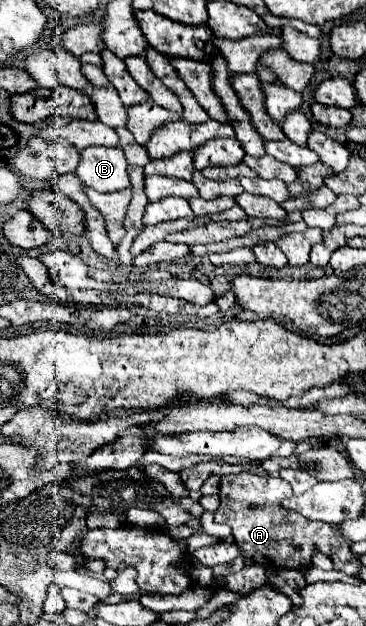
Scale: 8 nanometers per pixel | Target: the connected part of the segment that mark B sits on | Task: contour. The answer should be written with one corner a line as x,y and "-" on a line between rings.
85,148
75,174
85,186
97,192
117,192
131,186
121,148

